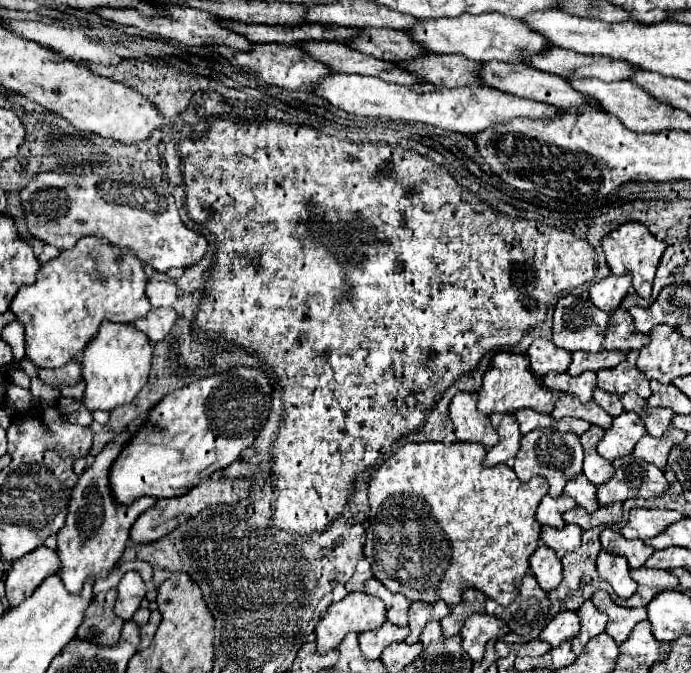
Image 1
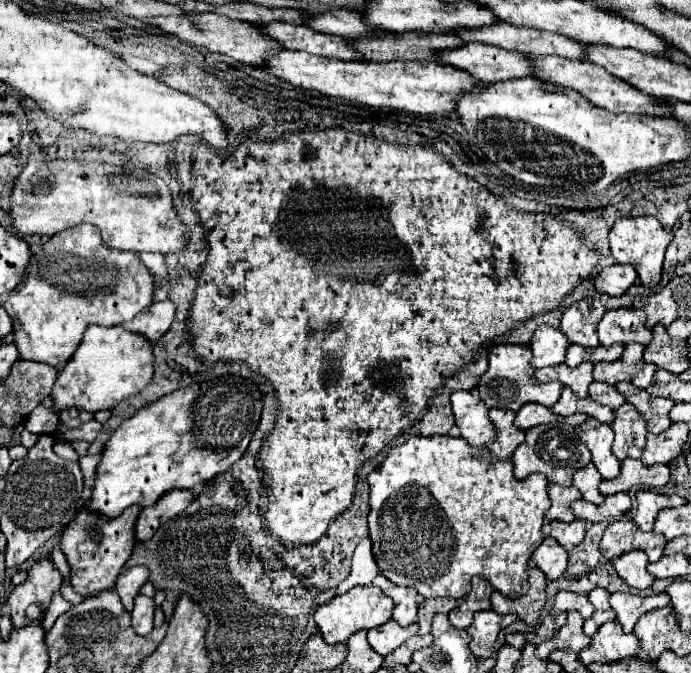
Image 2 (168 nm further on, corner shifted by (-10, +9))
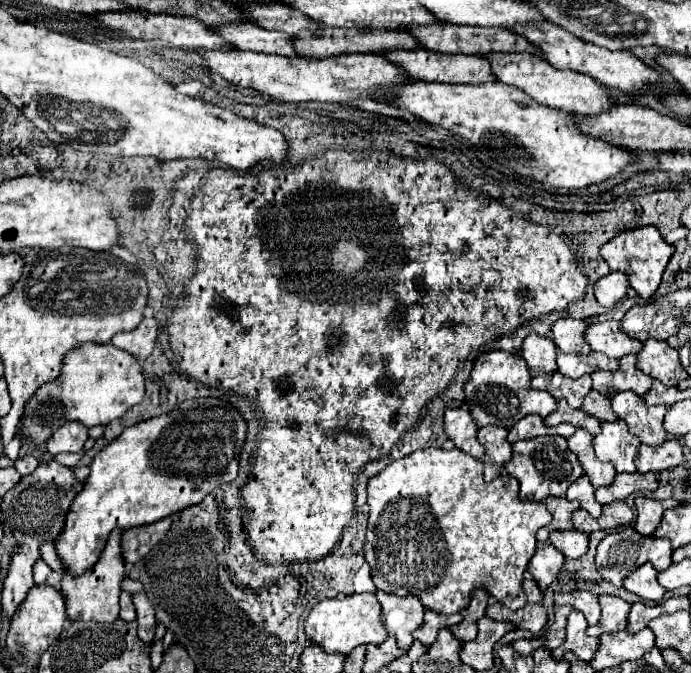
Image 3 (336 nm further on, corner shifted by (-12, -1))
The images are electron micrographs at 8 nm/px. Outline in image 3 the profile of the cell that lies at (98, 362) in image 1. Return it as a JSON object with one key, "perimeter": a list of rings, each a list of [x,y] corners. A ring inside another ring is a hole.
{"perimeter":[[[82,343],[64,357],[62,375],[52,383],[44,383],[26,403],[22,435],[24,439],[40,445],[50,437],[50,431],[62,427],[66,421],[80,421],[86,427],[108,425],[142,399],[144,375],[142,365],[134,355],[128,355],[128,351],[118,349],[112,343]]]}

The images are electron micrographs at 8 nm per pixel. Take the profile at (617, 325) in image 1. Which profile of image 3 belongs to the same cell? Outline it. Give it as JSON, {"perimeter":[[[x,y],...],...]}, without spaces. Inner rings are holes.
{"perimeter":[[[604,321],[604,323],[588,325],[584,337],[592,347],[592,351],[604,353],[610,359],[620,359],[628,353],[636,355],[642,349],[642,343],[638,339],[628,337],[620,329],[620,321]]]}

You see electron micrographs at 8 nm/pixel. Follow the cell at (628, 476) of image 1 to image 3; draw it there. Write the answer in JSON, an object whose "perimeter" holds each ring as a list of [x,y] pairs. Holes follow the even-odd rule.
{"perimeter":[[[618,473],[610,487],[600,487],[596,491],[596,501],[608,505],[612,501],[624,501],[634,491],[656,491],[658,475],[656,473]]]}

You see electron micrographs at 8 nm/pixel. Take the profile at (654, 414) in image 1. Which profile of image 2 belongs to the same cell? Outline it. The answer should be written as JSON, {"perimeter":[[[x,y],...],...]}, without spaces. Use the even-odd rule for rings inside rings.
{"perimeter":[[[620,381],[614,387],[618,387],[618,393],[622,393],[626,401],[632,403],[638,409],[638,413],[644,417],[648,433],[658,435],[670,427],[672,421],[670,421],[668,413],[674,407],[674,401],[662,399],[662,397],[650,397],[646,391],[638,389],[626,381]]]}

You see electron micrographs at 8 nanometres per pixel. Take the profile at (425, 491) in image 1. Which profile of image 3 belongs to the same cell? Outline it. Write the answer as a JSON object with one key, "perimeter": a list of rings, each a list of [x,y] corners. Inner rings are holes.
{"perimeter":[[[418,449],[392,461],[368,481],[368,507],[370,519],[364,557],[372,569],[376,589],[400,597],[414,595],[426,609],[444,615],[466,609],[472,589],[478,587],[484,587],[496,601],[512,611],[524,607],[524,571],[536,553],[536,533],[550,523],[552,513],[542,501],[522,501],[514,477],[498,475],[494,481],[486,483],[484,463],[480,459],[472,459],[460,449]]]}

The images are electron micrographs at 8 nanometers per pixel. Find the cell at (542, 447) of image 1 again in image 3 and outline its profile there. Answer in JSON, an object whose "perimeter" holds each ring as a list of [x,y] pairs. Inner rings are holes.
{"perimeter":[[[542,435],[536,439],[516,441],[514,457],[504,467],[508,475],[520,481],[520,499],[528,501],[544,501],[546,497],[564,497],[566,489],[584,475],[584,469],[576,455],[568,449],[568,441],[560,435]]]}

